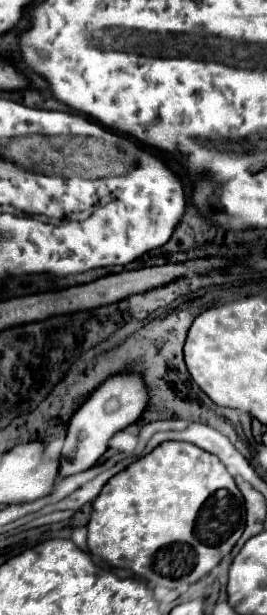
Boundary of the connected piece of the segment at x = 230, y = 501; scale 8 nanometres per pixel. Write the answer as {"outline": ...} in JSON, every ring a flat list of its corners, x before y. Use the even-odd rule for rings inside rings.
{"outline":[[166,441,102,487,94,499,88,523,88,551,106,559,112,567,130,569,134,575,150,581,150,585,170,589,192,585,210,573,242,537,246,525,244,511,244,497,216,455,184,441]]}

